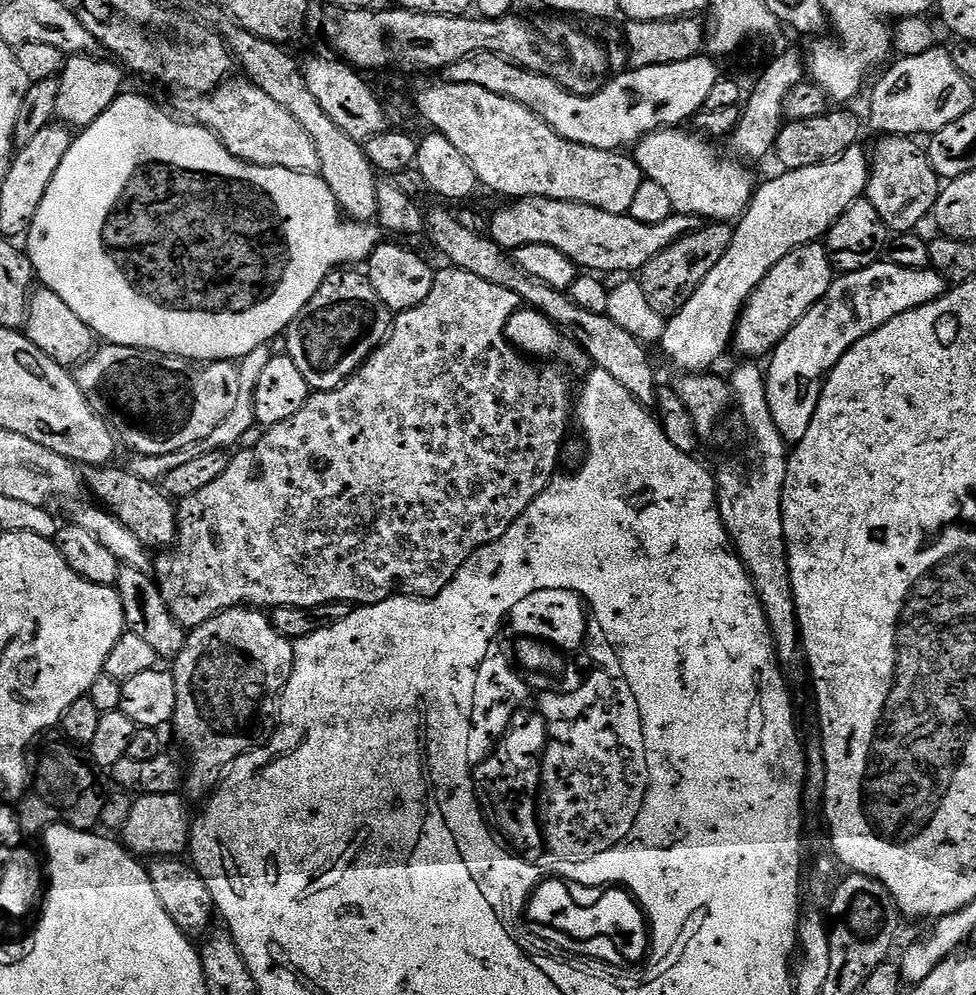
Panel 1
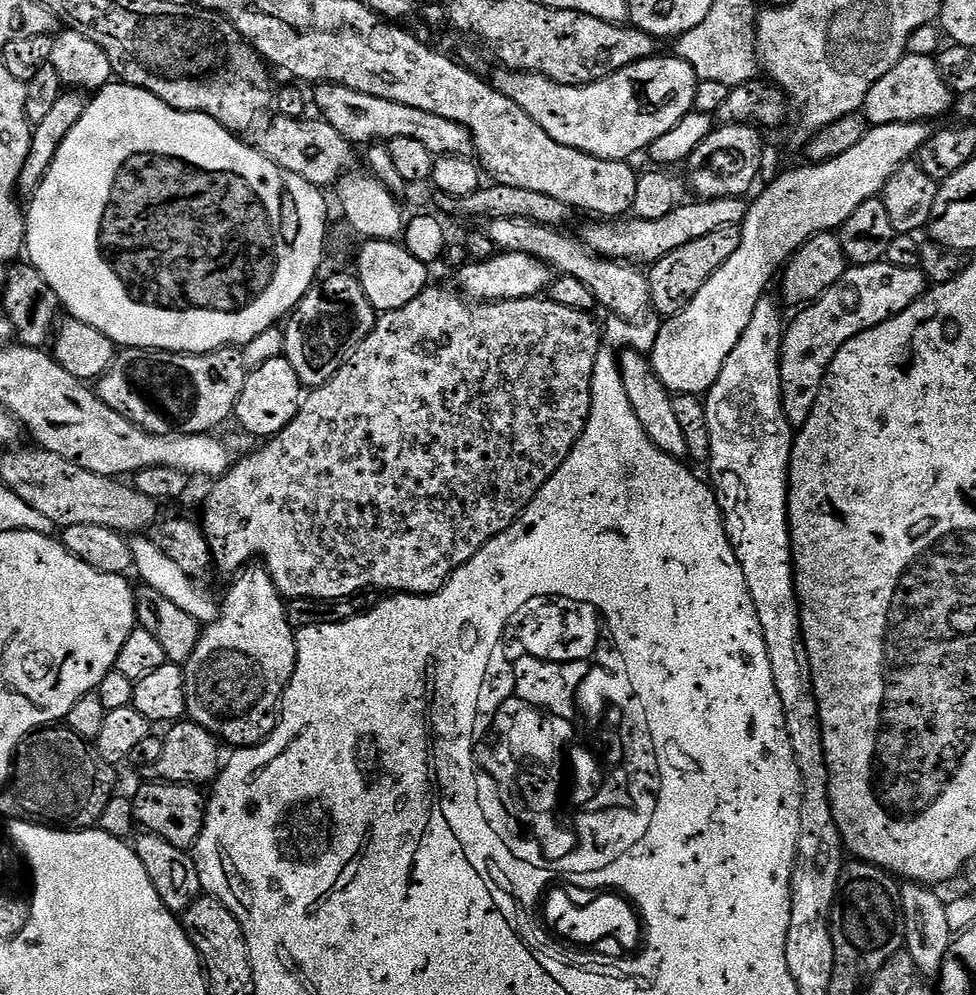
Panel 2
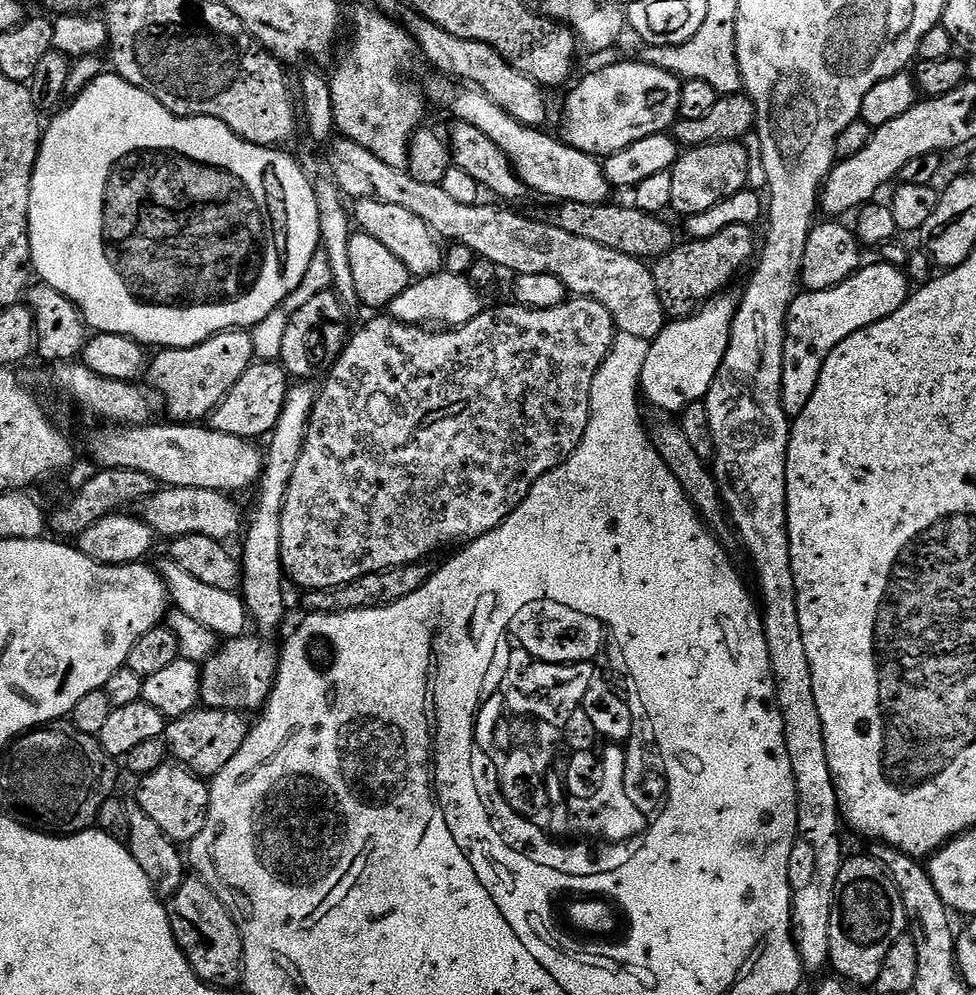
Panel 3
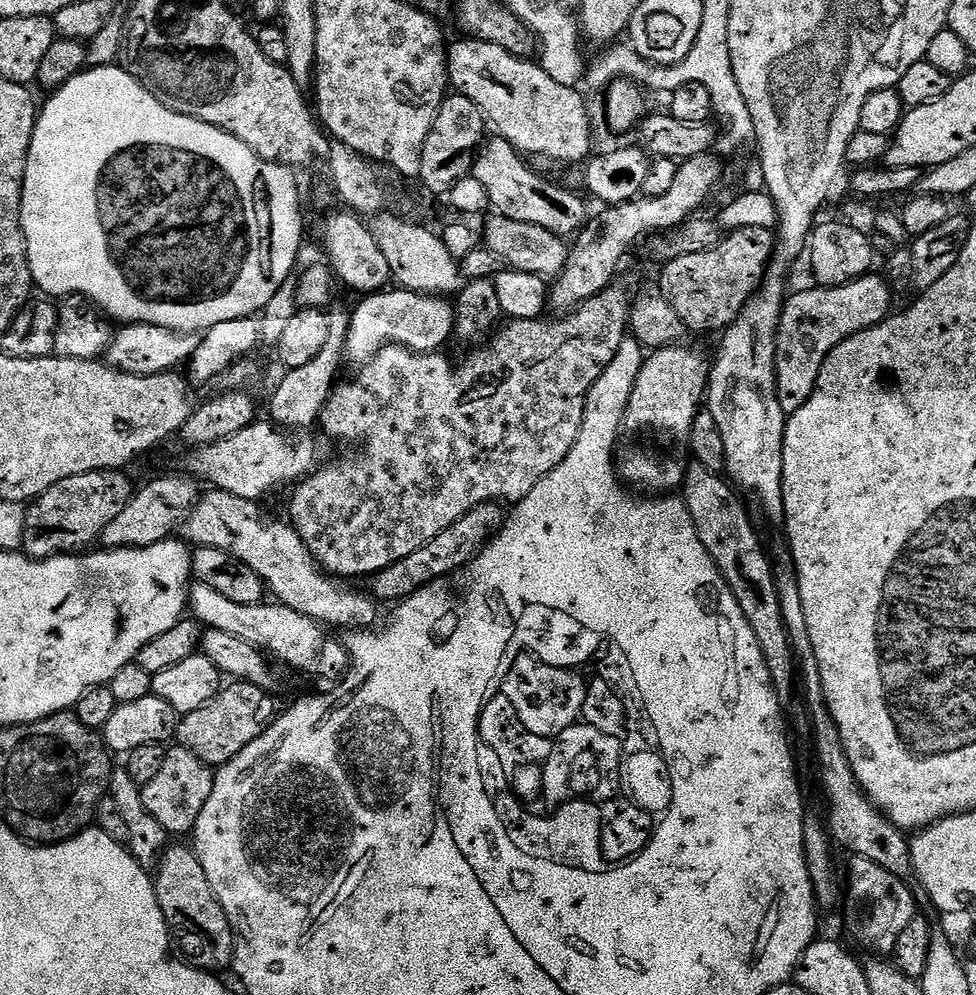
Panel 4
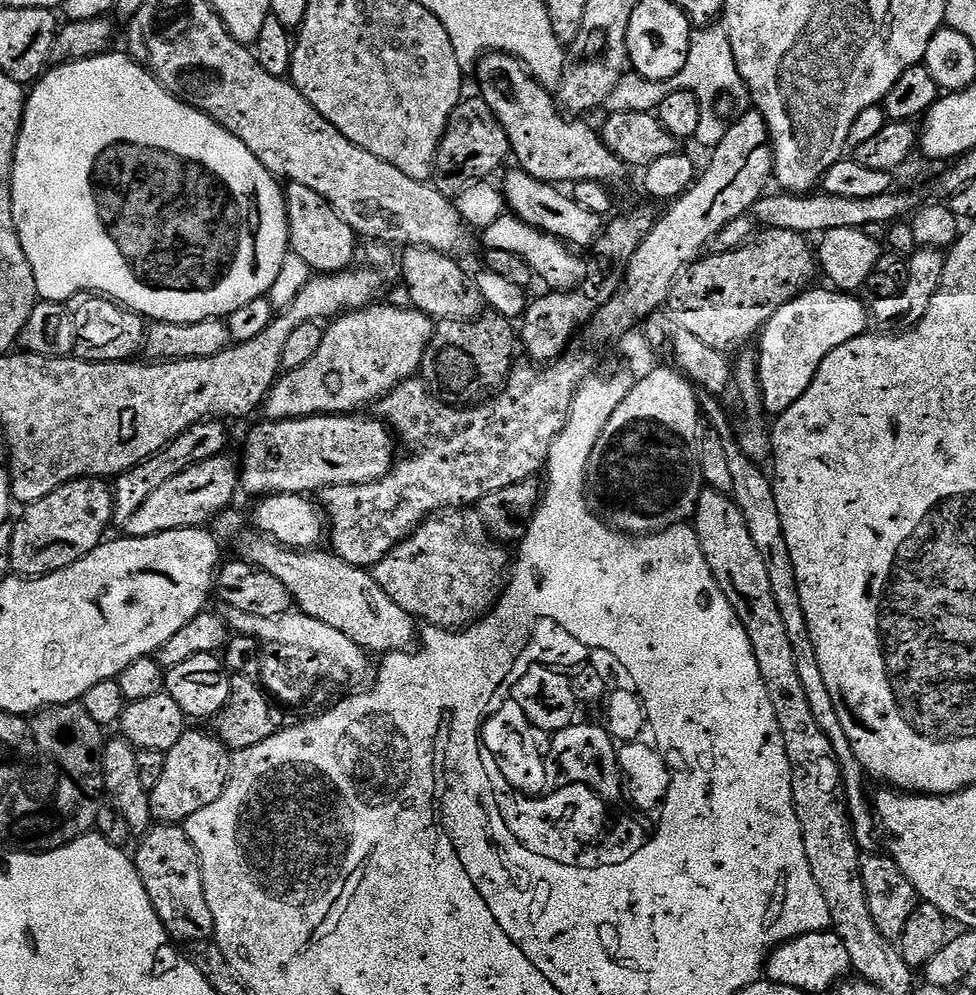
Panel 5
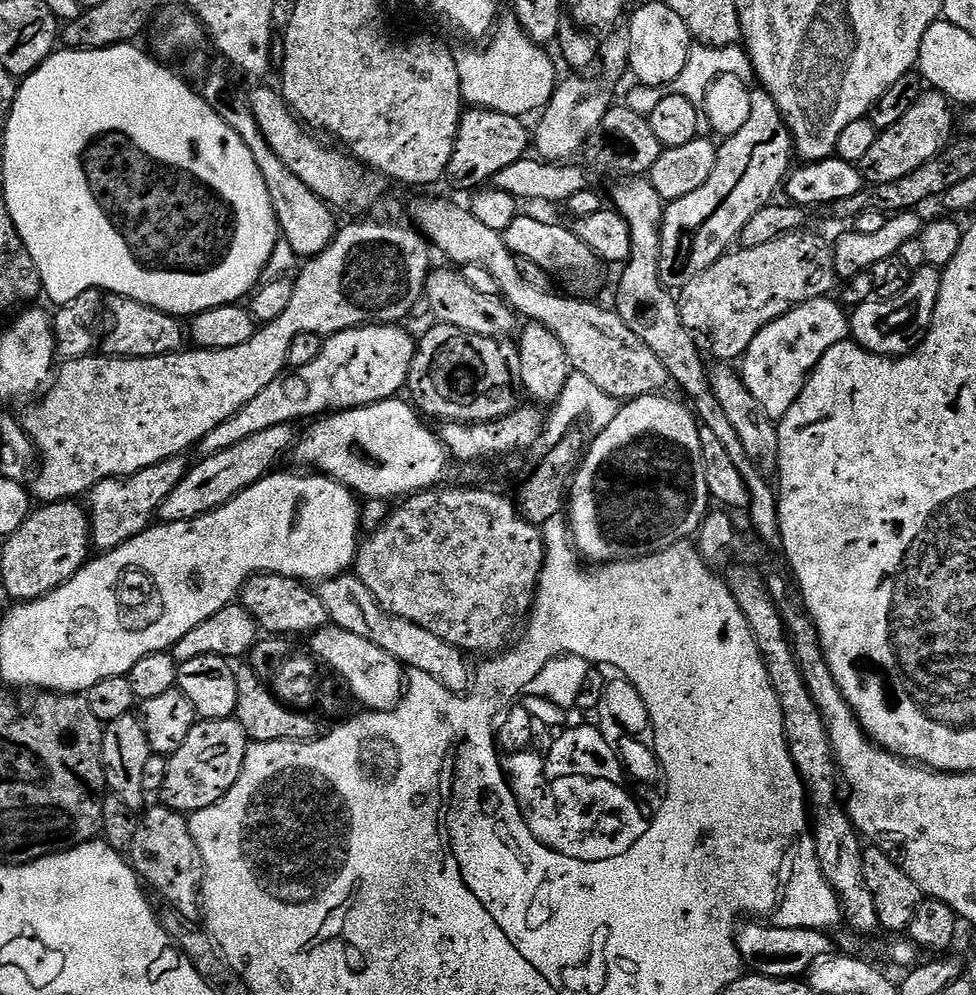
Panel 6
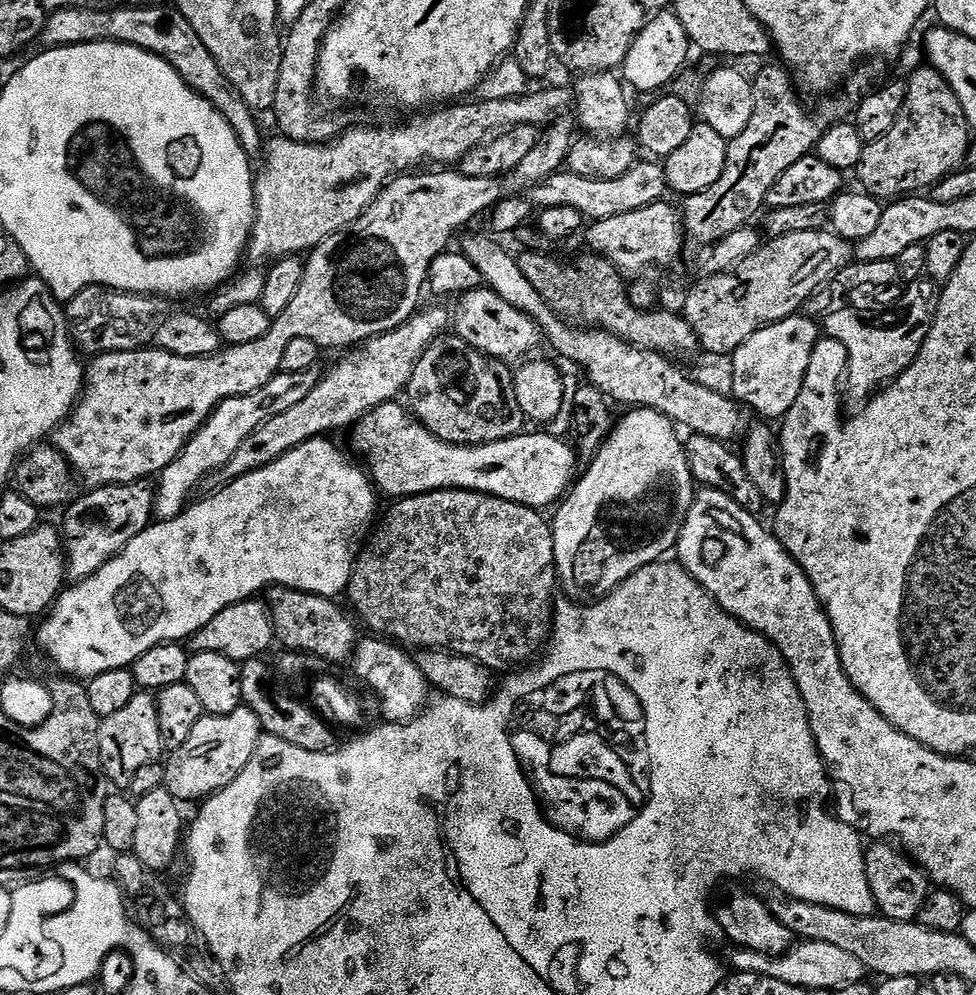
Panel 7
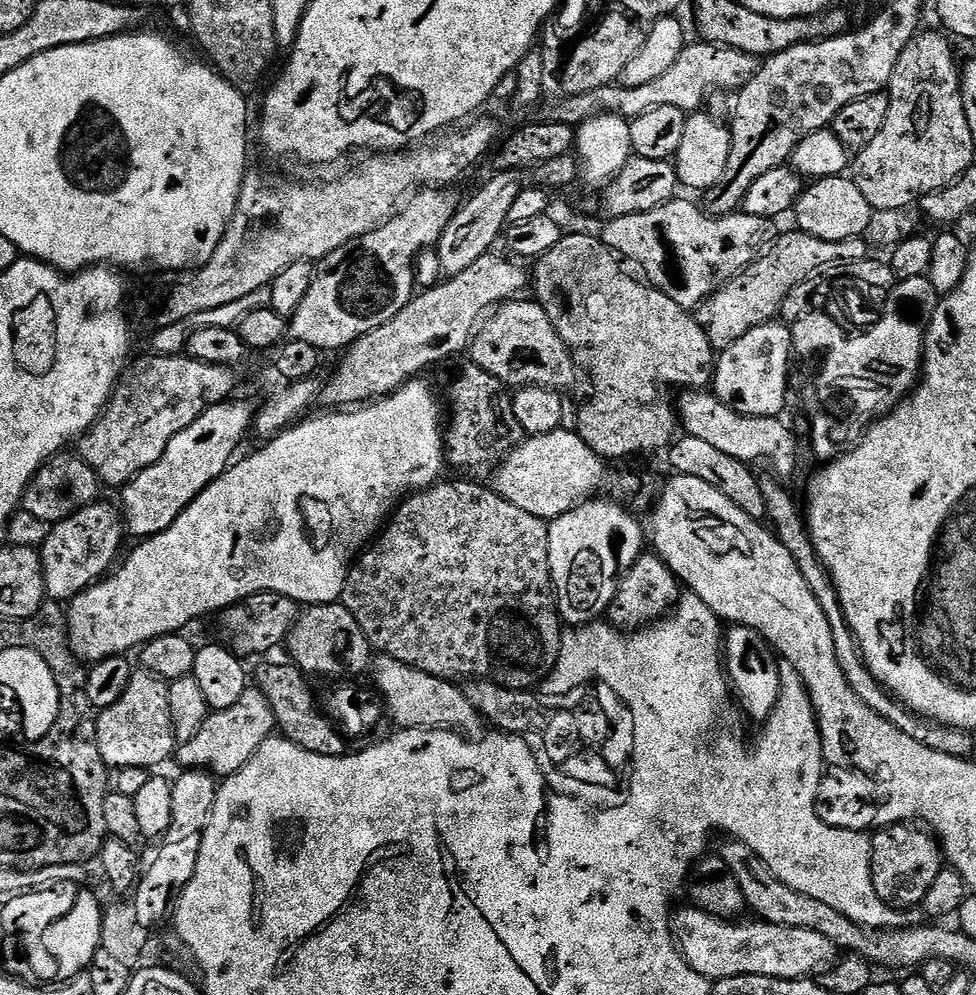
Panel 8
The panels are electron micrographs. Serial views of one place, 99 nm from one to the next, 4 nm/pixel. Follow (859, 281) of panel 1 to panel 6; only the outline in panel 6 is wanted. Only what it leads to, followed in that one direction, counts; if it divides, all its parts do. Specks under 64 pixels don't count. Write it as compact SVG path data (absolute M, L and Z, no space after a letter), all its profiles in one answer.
M821 298L790 309L782 318L767 324L744 351L738 364L740 377L772 420L778 422L798 402L798 394L802 394L813 370L822 362L822 354L849 339L849 313L837 304L832 298Z

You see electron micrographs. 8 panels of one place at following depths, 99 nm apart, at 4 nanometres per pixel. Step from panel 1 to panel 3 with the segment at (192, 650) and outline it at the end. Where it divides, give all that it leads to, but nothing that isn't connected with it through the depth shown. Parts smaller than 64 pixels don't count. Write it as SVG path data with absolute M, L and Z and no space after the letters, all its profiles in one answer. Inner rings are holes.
M296 382L288 389L286 406L282 406L282 414L278 418L274 430L270 433L270 439L267 441L267 443L269 442L268 452L266 448L264 470L261 472L258 481L260 493L256 496L256 509L253 510L252 520L250 516L250 523L242 536L244 556L239 557L242 569L242 599L244 607L248 609L249 617L255 623L257 620L264 628L276 628L284 620L284 584L286 585L286 577L284 575L284 563L282 562L282 546L280 545L282 542L282 510L286 506L286 498L290 490L290 478L294 478L294 466L298 466L298 454L302 454L302 446L306 442L306 434L308 433L310 414L314 410L314 402L318 395L317 389L315 387L312 389L308 384L311 383ZM245 634L223 641L215 653L202 664L200 669L200 704L206 708L217 708L227 712L242 712L252 714L252 711L263 709L268 702L268 696L276 684L278 669L278 652L264 640L259 640L253 634Z

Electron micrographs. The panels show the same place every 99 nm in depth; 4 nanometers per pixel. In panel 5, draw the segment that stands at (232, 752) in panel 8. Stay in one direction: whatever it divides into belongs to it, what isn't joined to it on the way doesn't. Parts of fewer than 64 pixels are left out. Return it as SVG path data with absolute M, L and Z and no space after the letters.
M186 730L164 757L166 767L148 794L152 818L156 824L183 825L190 814L198 814L198 810L210 806L210 802L216 801L222 790L226 790L233 753L215 735Z

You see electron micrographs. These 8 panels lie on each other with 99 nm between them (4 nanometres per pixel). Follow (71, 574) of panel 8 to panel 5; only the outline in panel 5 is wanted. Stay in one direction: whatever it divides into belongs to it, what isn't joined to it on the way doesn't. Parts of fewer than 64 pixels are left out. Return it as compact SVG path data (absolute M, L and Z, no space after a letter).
M220 418L198 422L182 434L178 434L178 438L171 440L161 452L155 452L150 459L138 462L138 466L134 466L129 472L122 472L115 477L111 485L112 524L122 526L130 522L130 518L142 507L142 502L146 502L146 498L150 498L154 490L159 490L166 482L166 478L174 478L174 474L182 474L182 470L190 466L221 455L228 444L228 432L224 429L224 424L225 421Z

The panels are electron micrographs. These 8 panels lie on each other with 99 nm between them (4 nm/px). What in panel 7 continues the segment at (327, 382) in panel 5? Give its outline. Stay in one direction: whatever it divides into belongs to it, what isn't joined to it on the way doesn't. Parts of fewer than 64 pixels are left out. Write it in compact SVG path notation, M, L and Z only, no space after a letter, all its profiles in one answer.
M313 370L311 372L277 372L266 386L254 390L254 394L242 394L238 398L226 398L214 409L206 418L199 430L186 442L186 446L166 466L161 470L158 479L155 481L156 489L156 511L154 513L157 521L169 520L178 513L183 512L186 505L193 499L192 491L207 478L211 472L219 473L226 465L232 461L238 446L258 430L270 418L278 414L283 414L286 410L291 410L314 390L314 386L319 382L321 373Z

